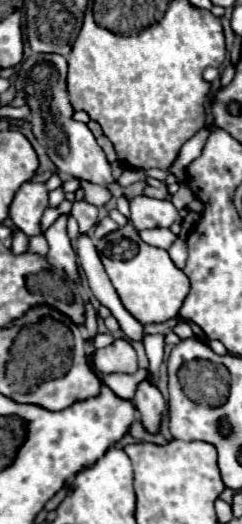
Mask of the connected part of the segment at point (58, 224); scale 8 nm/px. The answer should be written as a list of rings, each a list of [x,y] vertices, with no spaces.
[[[66,214],[58,216],[58,220],[44,232],[46,240],[48,240],[48,258],[56,264],[56,266],[62,266],[62,270],[66,270],[66,274],[70,274],[76,284],[78,282],[78,266],[76,266],[76,254],[72,250],[72,244],[70,244],[70,238],[66,234]]]

